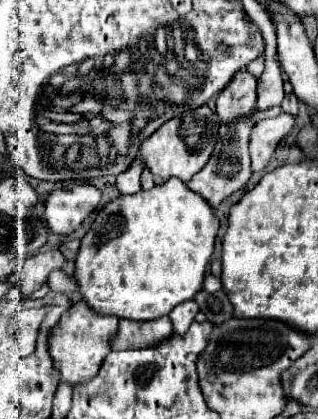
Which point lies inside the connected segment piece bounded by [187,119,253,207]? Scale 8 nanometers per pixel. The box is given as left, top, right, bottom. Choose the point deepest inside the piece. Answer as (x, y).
(228, 170)

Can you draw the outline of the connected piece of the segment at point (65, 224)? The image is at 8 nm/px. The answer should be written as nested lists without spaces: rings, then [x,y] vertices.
[[[93,185],[55,189],[45,203],[47,229],[59,235],[73,233],[93,213],[99,199],[101,191]]]

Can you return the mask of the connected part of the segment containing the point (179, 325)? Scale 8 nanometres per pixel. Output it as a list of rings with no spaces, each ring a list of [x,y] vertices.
[[[183,301],[183,303],[175,305],[175,309],[169,313],[169,319],[171,319],[173,329],[175,329],[177,335],[183,335],[189,329],[197,311],[199,311],[199,307],[197,307],[195,301]]]

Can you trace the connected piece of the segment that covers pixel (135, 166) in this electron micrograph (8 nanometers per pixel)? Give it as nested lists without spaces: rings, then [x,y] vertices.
[[[135,159],[127,171],[117,175],[117,189],[121,193],[137,193],[137,191],[141,191],[141,183],[139,183],[141,171],[143,171],[143,163],[141,163],[141,159]]]

